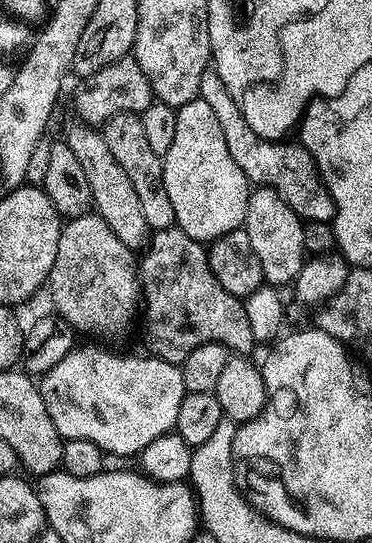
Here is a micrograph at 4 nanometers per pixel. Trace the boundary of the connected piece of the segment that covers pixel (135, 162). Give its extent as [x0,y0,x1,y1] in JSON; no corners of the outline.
[103,112,177,232]

